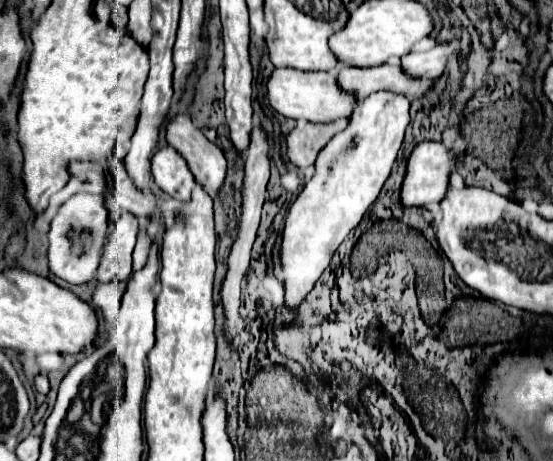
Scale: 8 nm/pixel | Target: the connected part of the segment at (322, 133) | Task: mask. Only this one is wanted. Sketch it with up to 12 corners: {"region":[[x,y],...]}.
{"region":[[347,119],[299,123],[287,135],[287,159],[299,169],[321,147]]}

